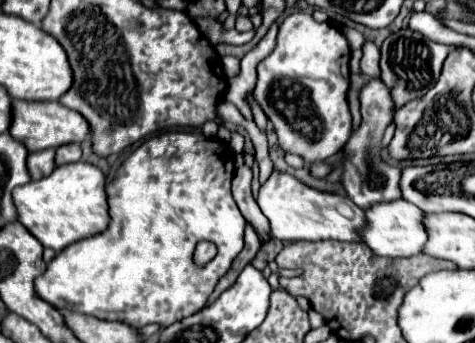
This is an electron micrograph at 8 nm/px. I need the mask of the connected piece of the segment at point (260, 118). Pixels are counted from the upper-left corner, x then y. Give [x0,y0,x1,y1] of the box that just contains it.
[248,94,268,130]

